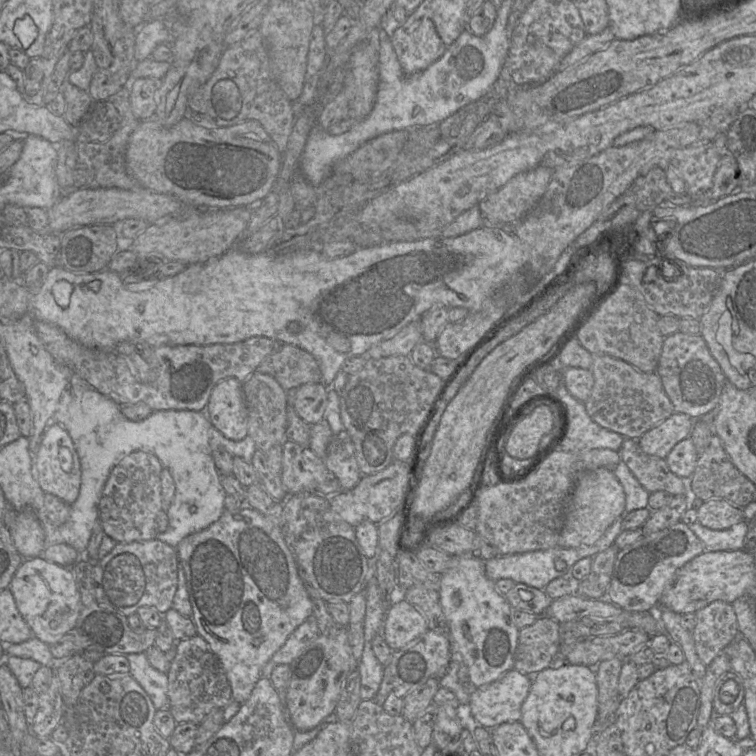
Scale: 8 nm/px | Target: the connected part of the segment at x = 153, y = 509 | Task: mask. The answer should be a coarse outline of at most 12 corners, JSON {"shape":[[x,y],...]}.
{"shape":[[136,451],[111,471],[99,504],[117,543],[155,539],[163,465]]}

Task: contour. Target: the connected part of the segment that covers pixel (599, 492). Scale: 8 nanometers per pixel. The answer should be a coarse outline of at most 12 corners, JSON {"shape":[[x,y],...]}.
{"shape":[[613,470],[583,471],[557,547],[593,545],[623,513]]}

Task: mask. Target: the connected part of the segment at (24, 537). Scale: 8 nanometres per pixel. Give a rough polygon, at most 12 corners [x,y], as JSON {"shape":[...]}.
{"shape":[[31,510],[17,512],[8,529],[24,559],[46,548],[40,521]]}

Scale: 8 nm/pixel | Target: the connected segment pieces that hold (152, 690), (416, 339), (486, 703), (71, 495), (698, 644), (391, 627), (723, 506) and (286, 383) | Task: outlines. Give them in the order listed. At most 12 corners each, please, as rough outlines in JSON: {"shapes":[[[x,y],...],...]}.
{"shapes":[[[144,652],[127,654],[129,674],[155,709],[168,709],[168,675]],[[413,321],[367,352],[368,358],[410,356],[422,341]],[[516,669],[471,686],[470,713],[488,731],[520,721],[531,678]],[[49,424],[35,452],[35,478],[70,505],[81,484],[69,433]],[[731,603],[695,612],[695,649],[707,666],[738,637]],[[406,600],[389,606],[383,637],[392,650],[427,630],[424,615]],[[711,498],[697,509],[697,522],[725,530],[744,521],[743,508]],[[280,345],[257,371],[286,391],[322,383],[315,357]]]}

